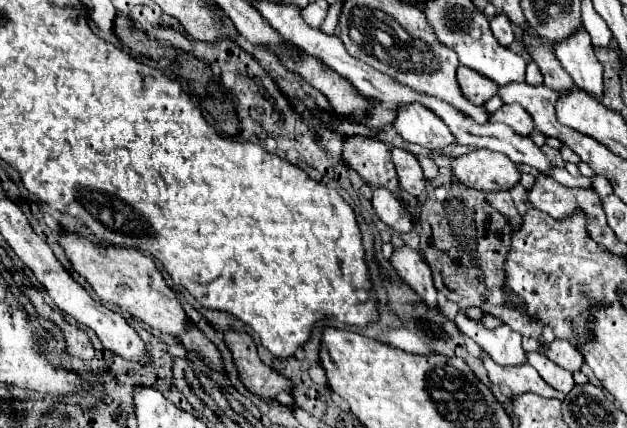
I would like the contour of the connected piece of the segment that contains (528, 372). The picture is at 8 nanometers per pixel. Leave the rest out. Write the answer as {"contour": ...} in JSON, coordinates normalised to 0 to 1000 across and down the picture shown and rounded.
{"contour":[[[769,822],[769,846],[778,869],[778,883],[785,897],[810,902],[817,925],[826,925],[833,916],[847,916],[869,930],[900,935],[901,923],[880,907],[868,883],[845,855],[845,850],[826,850],[826,855],[797,855],[791,850],[775,822]]]}

